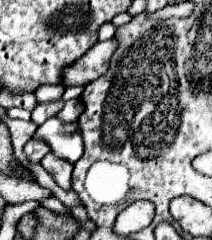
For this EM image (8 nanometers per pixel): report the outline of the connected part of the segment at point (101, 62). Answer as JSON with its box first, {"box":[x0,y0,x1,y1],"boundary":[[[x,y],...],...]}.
{"box":[62,40,116,86],"boundary":[[[114,40],[96,42],[94,48],[90,48],[82,58],[78,58],[70,68],[62,68],[62,86],[86,86],[88,82],[102,76],[108,68],[108,60],[116,48]]]}

